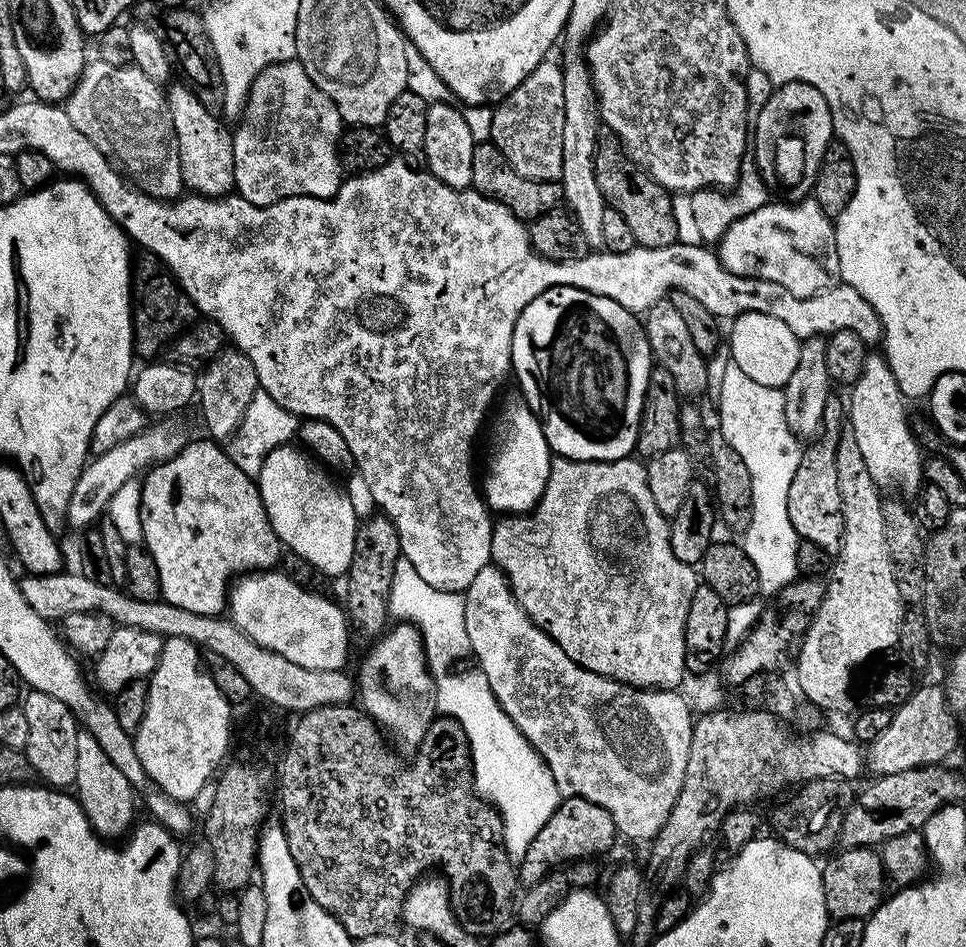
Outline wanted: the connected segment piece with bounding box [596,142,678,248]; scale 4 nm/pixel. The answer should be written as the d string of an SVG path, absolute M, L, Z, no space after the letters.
M611 143L599 145L596 162L596 177L604 195L605 205L622 214L622 218L630 226L630 231L634 233L639 247L657 248L677 243L678 226L674 223L673 193L664 188L653 176L649 176L640 165L622 158L622 148L619 143Z

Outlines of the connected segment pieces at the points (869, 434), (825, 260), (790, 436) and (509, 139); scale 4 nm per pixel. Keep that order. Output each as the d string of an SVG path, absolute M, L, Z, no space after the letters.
M870 354L849 392L852 393L846 396L846 420L866 462L866 470L870 470L870 478L882 490L893 488L896 491L893 493L901 497L915 497L924 480L925 457L920 456L920 444L908 425L908 412L904 409L906 398L900 393L887 359Z
M815 198L784 203L788 204L766 203L758 210L734 221L718 242L720 262L726 270L739 276L749 276L766 282L778 282L778 286L786 286L786 290L790 290L790 294L813 296L822 289L830 288L837 283L840 274L836 225L833 217L826 216L820 209Z
M731 362L725 363L720 376L720 432L723 443L729 444L746 462L752 483L752 517L743 529L742 547L758 570L761 593L771 598L797 579L796 555L800 545L794 526L790 526L788 499L790 482L802 455L801 441L786 422L784 393L781 389L761 386Z
M545 58L541 64L534 66L530 74L509 96L505 96L492 108L491 143L498 146L500 153L522 174L522 178L535 180L559 180L562 174L562 126L566 126L566 97L562 95L564 69L552 58Z

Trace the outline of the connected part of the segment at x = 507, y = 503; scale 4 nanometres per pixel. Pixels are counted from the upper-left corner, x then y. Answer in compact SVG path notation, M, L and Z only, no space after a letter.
M513 394L500 408L500 421L496 424L496 449L488 460L488 473L485 474L484 480L482 476L482 495L489 509L496 514L531 513L546 490L553 459L554 453L546 442L539 416L532 413L523 396Z

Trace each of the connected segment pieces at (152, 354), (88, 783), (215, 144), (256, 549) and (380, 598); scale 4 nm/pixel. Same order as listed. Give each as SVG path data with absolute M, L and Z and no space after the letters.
M140 254L132 270L132 338L137 357L156 358L164 347L171 345L181 332L191 329L198 313L184 295L177 279L158 257Z
M83 730L78 731L78 770L76 771L74 795L80 801L90 826L101 838L116 838L112 836L120 835L123 837L137 819L135 818L136 804L138 808L137 793L130 786L130 782L126 782L122 770L114 766L106 750L102 750L102 746L96 739Z
M176 82L172 89L170 87L167 89L166 95L170 106L170 118L174 122L178 162L182 166L182 182L185 189L189 193L209 198L223 198L229 195L236 187L234 182L234 142L230 128L223 124L225 121L217 113L206 110L206 106L202 106L202 102L198 102L198 98L188 89L187 84Z
M193 439L178 455L147 469L148 477L140 485L142 544L158 566L160 595L167 604L219 616L228 603L230 581L241 574L275 569L282 560L282 545L268 521L257 481L244 474L217 441L203 439Z
M373 514L357 527L354 554L346 573L348 589L344 592L342 604L346 609L346 619L349 625L355 631L357 628L364 636L379 637L389 623L392 579L396 563L401 558L398 530L387 516Z

